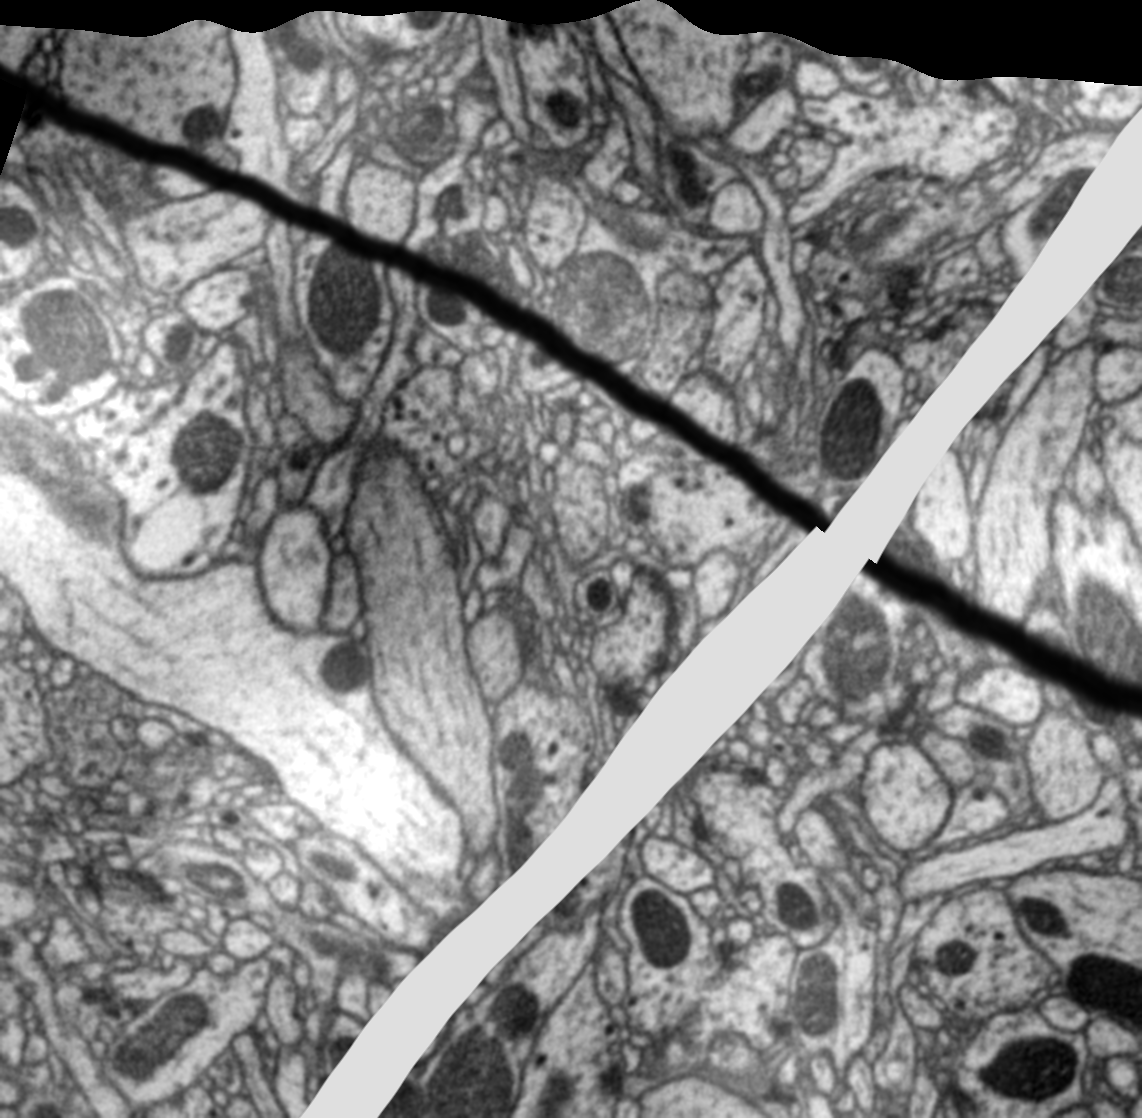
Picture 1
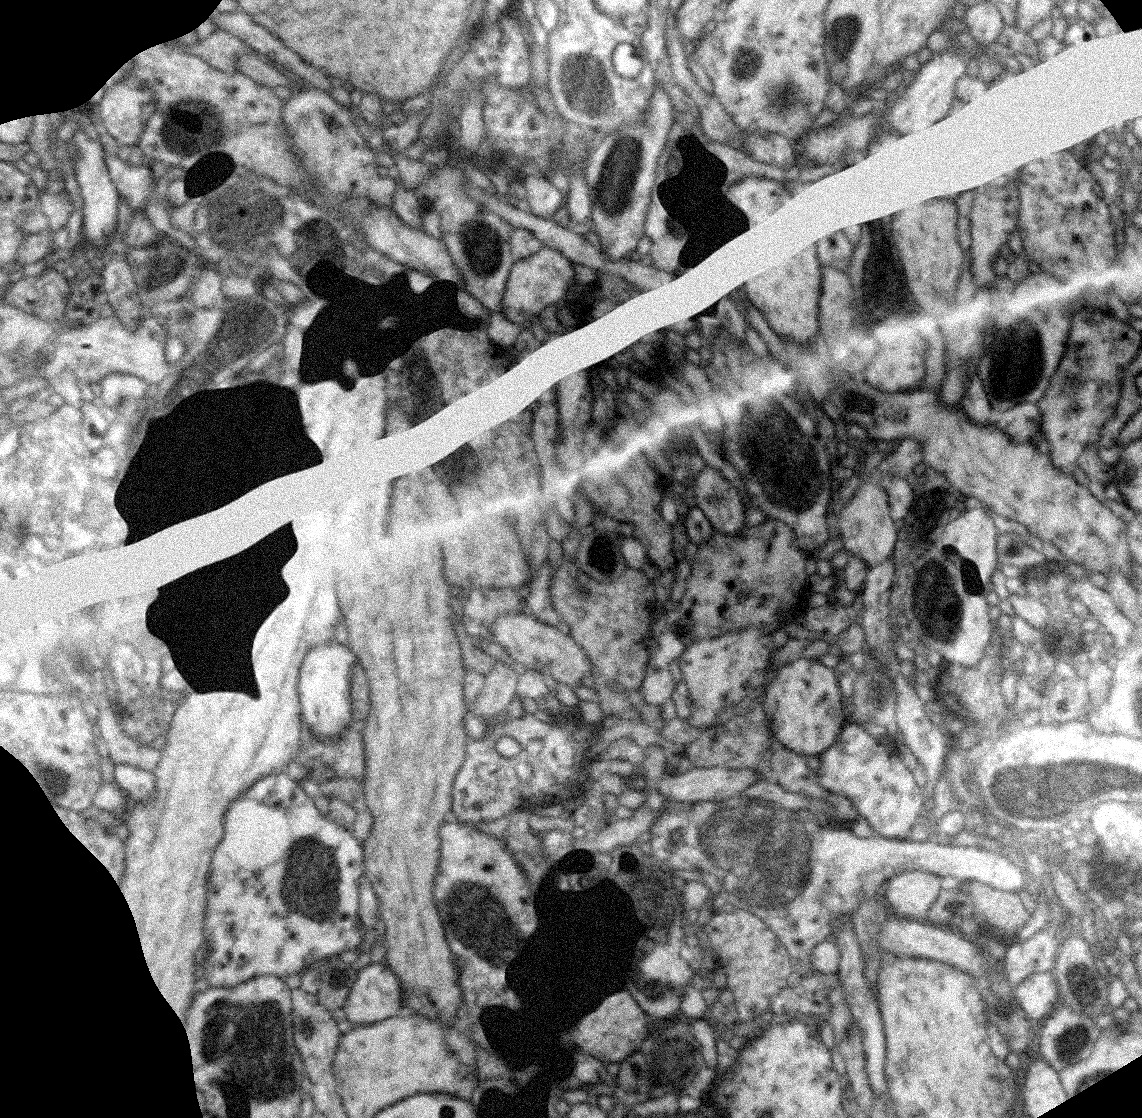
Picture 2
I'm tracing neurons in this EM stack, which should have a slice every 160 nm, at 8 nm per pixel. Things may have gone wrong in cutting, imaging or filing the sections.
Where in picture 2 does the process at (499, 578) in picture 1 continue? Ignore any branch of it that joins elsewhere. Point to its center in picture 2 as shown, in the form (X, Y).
(534, 644)

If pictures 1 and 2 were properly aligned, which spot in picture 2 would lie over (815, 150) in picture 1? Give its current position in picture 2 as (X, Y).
(1006, 915)

